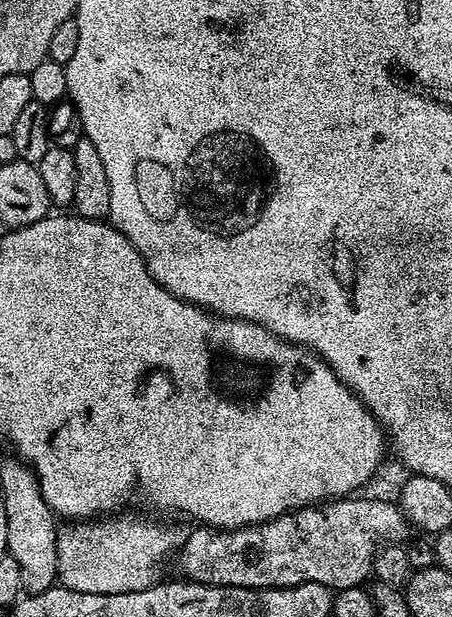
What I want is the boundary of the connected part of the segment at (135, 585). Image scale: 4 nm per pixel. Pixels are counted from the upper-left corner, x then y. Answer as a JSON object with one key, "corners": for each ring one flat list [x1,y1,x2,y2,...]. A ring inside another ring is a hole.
{"corners":[[122,515,70,523,67,529,65,526,59,532,58,581,65,588,96,595,112,595,140,591,152,584,150,568,166,549,162,542,162,529,154,521,118,516]]}

